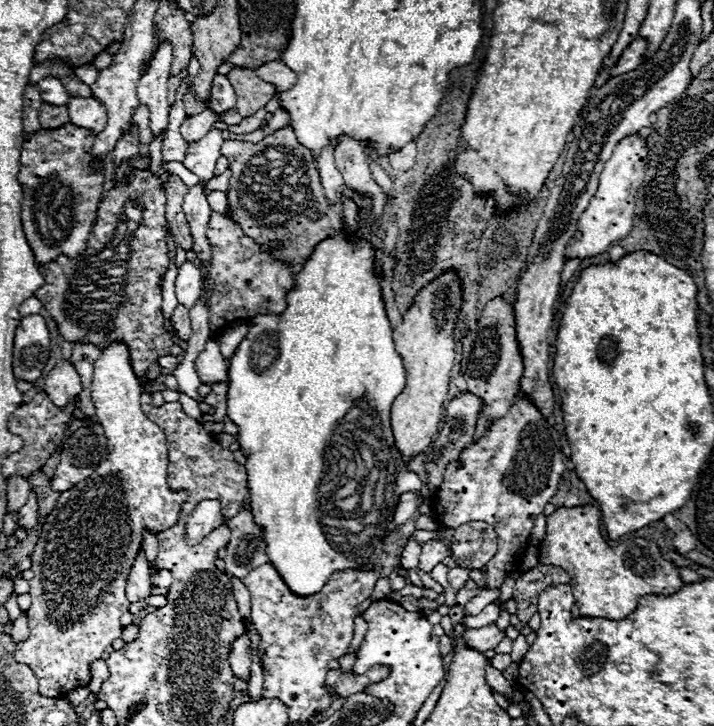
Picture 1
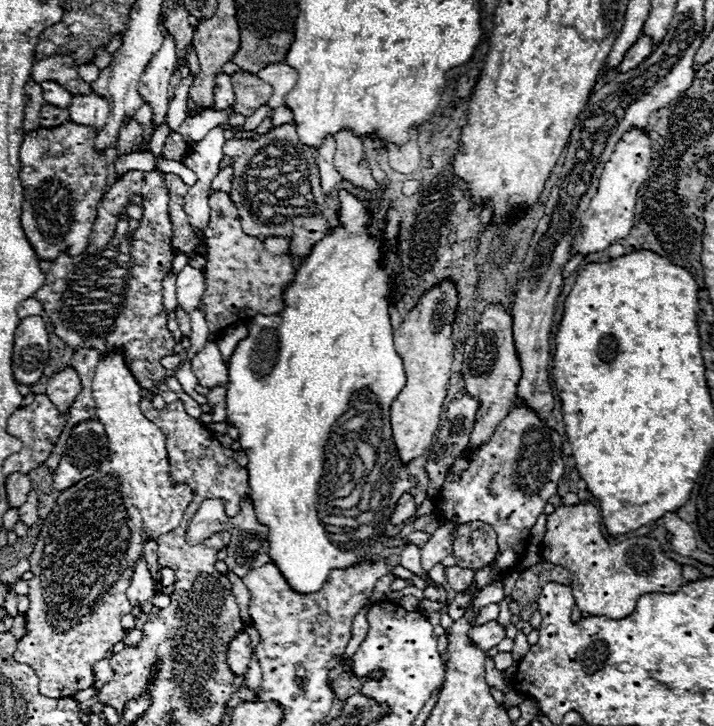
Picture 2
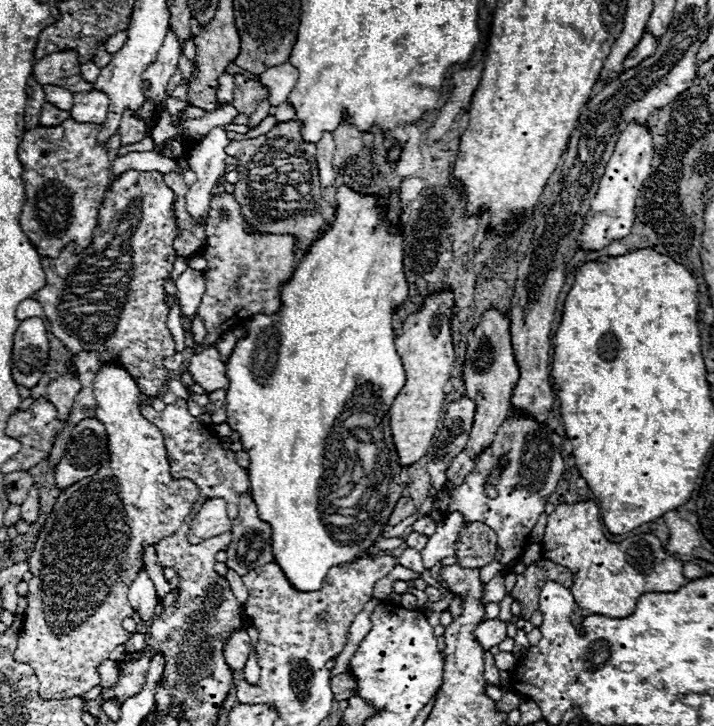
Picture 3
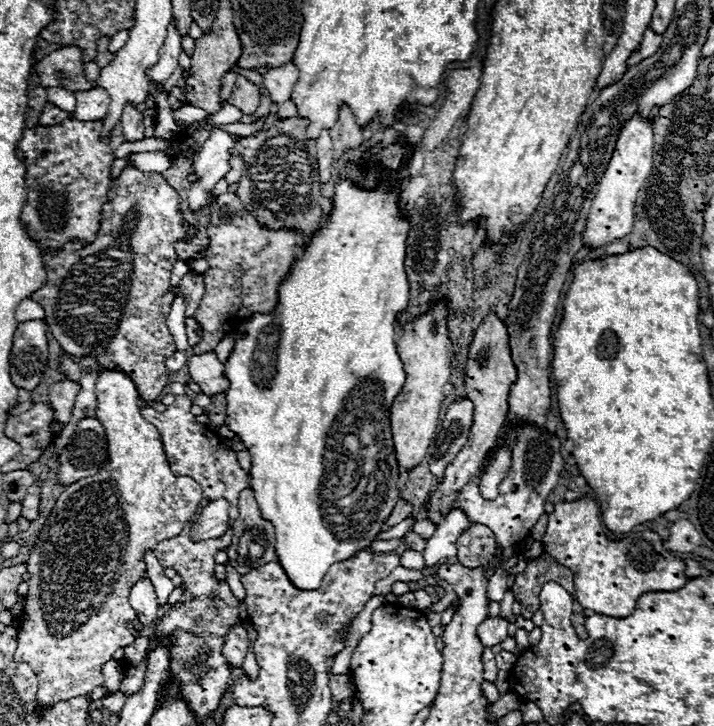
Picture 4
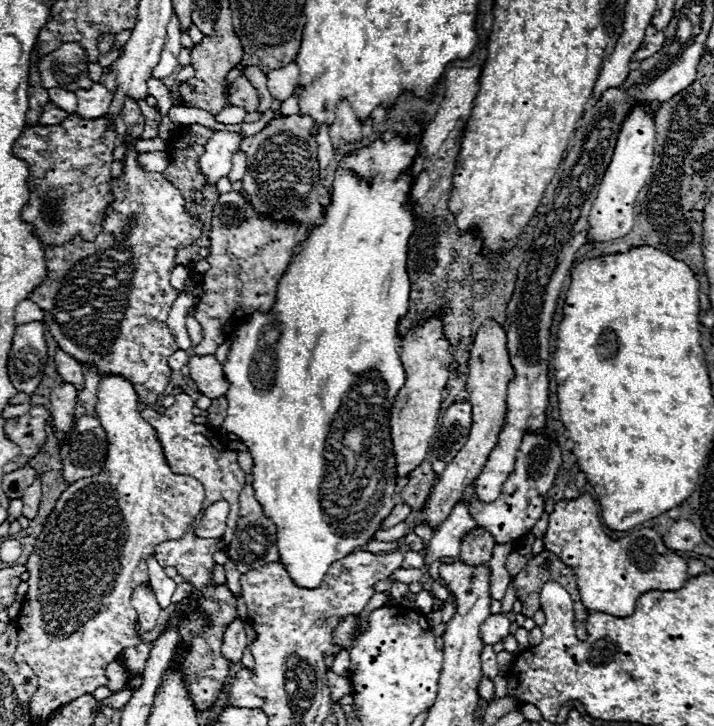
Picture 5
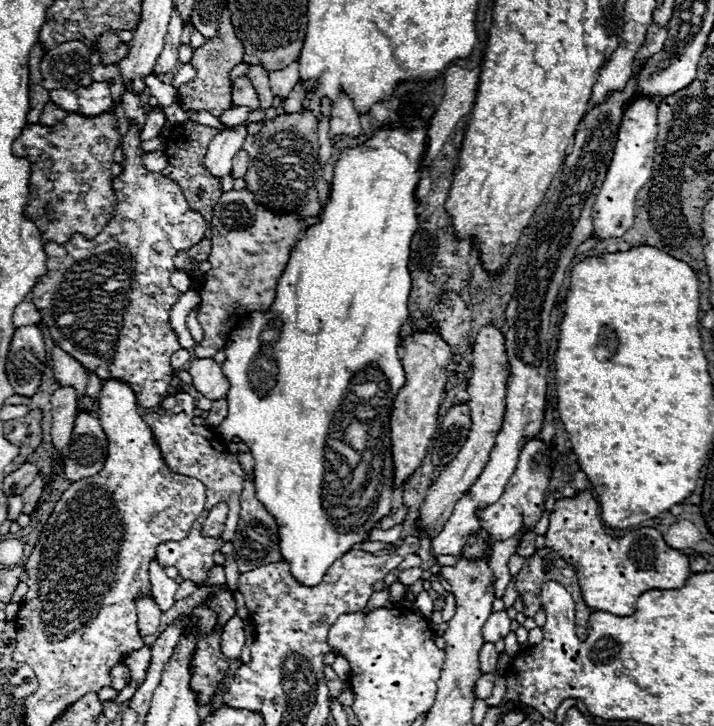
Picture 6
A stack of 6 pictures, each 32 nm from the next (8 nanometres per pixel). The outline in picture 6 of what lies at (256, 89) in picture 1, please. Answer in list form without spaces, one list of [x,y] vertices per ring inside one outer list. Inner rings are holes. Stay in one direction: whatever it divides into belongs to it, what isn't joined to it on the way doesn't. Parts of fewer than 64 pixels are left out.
[[[238,78],[234,80],[234,86],[232,86],[232,102],[236,106],[248,106],[250,110],[256,110],[258,108],[258,94],[252,86],[252,82],[248,78]]]

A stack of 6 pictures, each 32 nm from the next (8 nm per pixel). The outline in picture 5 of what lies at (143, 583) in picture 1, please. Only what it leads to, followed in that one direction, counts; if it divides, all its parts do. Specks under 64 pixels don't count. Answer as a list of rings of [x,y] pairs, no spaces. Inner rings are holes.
[[[138,586],[132,594],[132,606],[134,610],[138,612],[138,628],[140,628],[140,634],[144,632],[150,632],[158,626],[158,616],[160,616],[160,606],[150,590],[144,588],[144,586]]]

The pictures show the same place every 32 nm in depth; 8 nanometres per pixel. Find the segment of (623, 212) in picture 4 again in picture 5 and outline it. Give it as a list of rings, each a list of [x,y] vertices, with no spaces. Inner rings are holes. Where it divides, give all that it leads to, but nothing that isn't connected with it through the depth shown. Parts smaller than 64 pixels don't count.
[[[638,104],[638,106],[634,106],[634,110],[630,110],[626,122],[622,122],[622,130],[618,134],[612,162],[606,170],[606,176],[602,178],[602,186],[600,186],[598,196],[594,200],[594,206],[590,210],[588,240],[608,242],[614,238],[622,238],[632,230],[636,194],[652,174],[654,142],[656,142],[654,110],[646,108],[646,104]]]

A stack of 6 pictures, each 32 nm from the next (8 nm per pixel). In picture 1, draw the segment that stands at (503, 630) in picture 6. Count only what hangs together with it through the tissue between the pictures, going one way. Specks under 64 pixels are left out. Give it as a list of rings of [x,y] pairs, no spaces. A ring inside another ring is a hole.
[[[496,622],[488,624],[488,626],[482,626],[482,628],[470,628],[464,632],[466,636],[466,644],[470,648],[476,648],[480,652],[486,652],[486,650],[492,650],[494,646],[498,646],[498,642],[504,640],[504,632],[496,626]]]

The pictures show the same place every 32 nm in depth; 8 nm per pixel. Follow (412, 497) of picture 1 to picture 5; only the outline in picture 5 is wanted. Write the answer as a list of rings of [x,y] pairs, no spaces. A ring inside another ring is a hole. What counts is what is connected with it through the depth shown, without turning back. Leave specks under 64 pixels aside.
[[[402,502],[402,504],[394,506],[394,510],[390,512],[390,516],[388,516],[388,518],[384,518],[384,520],[382,520],[382,526],[380,526],[380,528],[392,528],[392,526],[396,526],[396,524],[404,522],[408,514],[410,514],[410,506],[406,506],[406,504]]]

